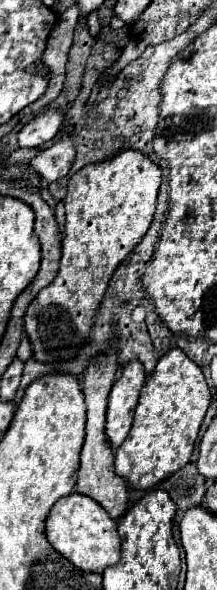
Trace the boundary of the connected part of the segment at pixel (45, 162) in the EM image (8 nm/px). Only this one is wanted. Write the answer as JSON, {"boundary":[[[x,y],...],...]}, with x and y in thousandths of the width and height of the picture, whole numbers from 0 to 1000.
{"boundary":[[[295,229],[267,242],[249,242],[240,249],[203,253],[184,263],[166,263],[138,273],[138,283],[157,283],[157,290],[212,303],[212,307],[258,307],[286,303],[332,276],[341,276],[341,242],[323,236],[323,229]]]}

